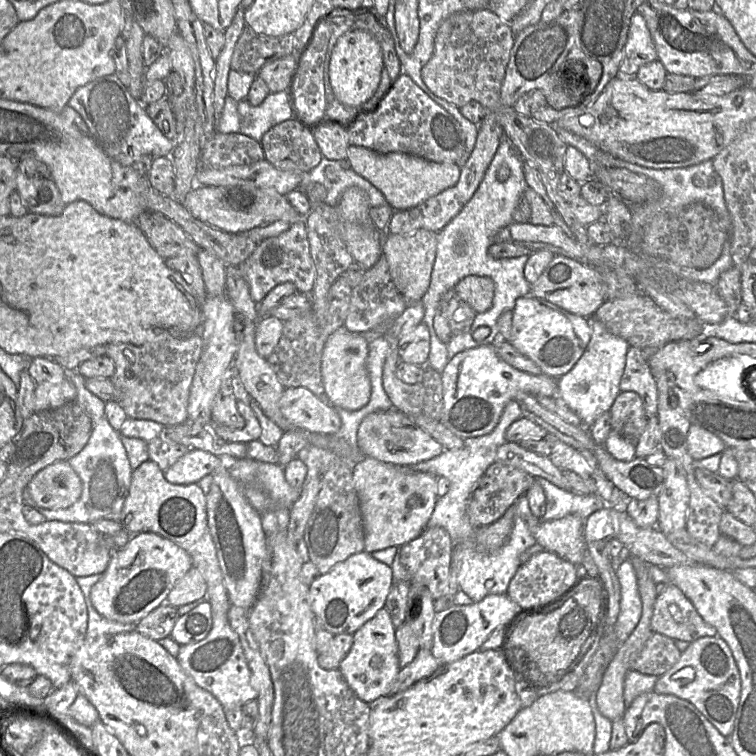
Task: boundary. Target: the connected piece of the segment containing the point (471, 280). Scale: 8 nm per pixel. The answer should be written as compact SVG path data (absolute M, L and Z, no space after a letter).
M469 275L454 287L455 294L476 313L487 311L493 303L495 284L490 277Z

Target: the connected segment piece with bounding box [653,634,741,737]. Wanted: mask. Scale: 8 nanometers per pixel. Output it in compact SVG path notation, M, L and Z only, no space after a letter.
M717 634L690 642L677 663L658 677L653 691L689 701L723 736L732 734L740 700L740 672L728 644Z

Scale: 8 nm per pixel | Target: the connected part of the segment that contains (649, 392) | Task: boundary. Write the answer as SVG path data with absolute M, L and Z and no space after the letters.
M629 346L619 387L620 392L632 391L640 396L647 419L657 416L658 390L646 353L641 349Z

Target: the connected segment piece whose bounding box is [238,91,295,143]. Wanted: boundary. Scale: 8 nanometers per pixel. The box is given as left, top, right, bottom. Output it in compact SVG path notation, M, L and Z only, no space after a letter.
M277 92L259 106L252 106L247 100L238 102L240 133L261 143L264 134L272 127L295 118L292 103L287 92Z

